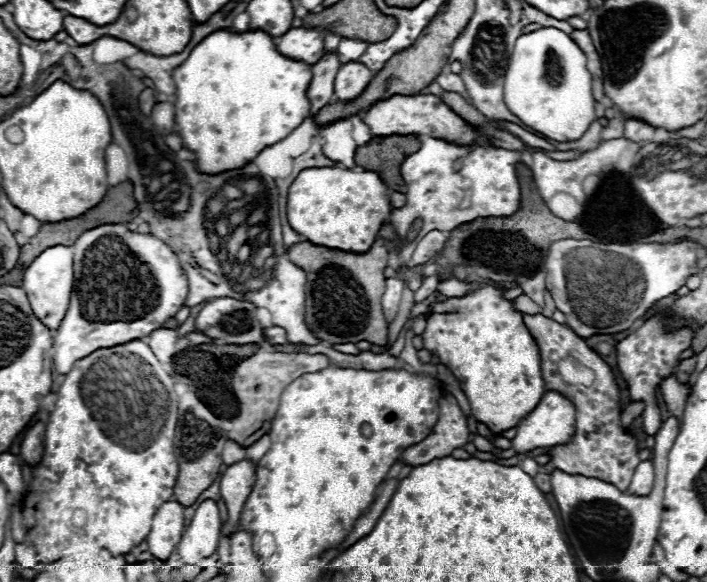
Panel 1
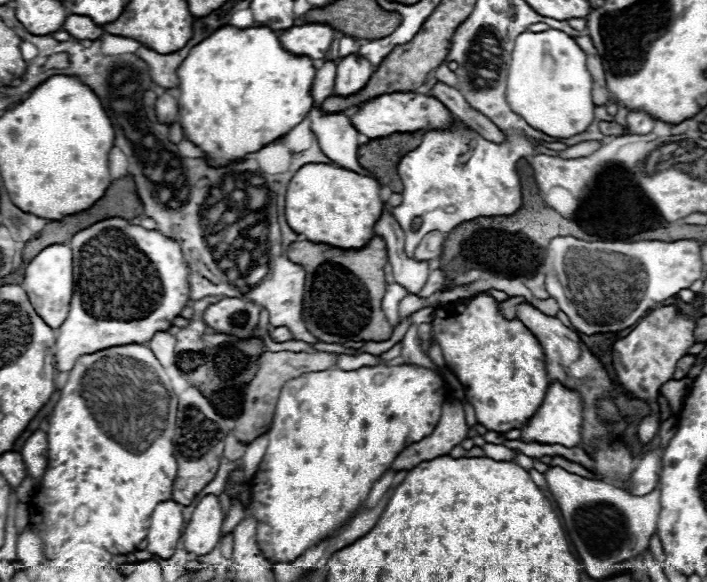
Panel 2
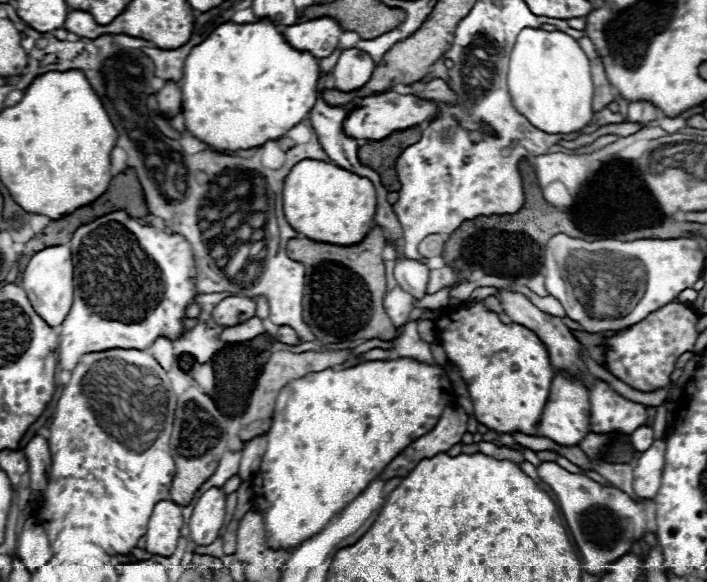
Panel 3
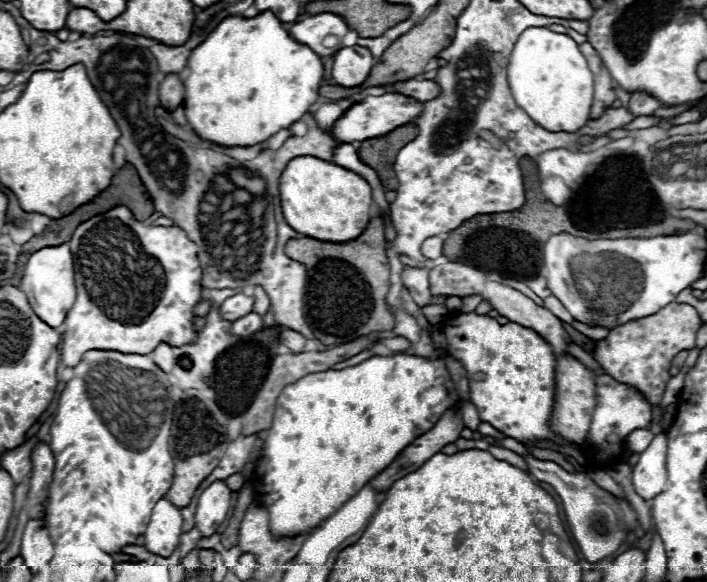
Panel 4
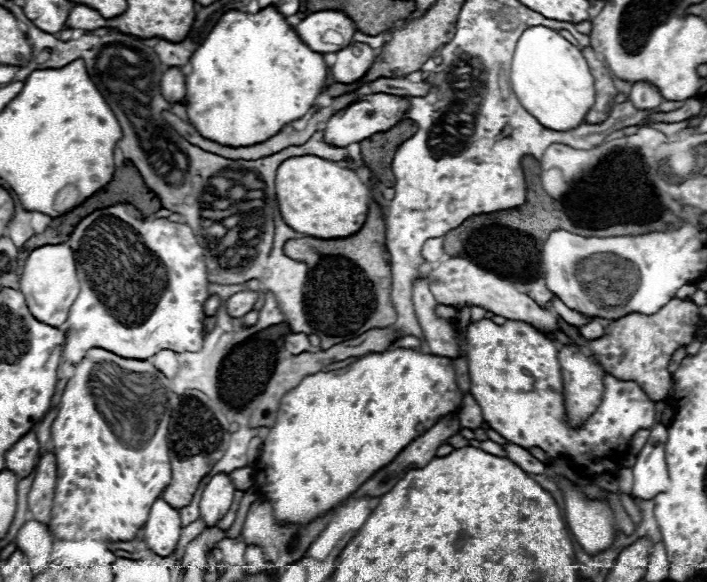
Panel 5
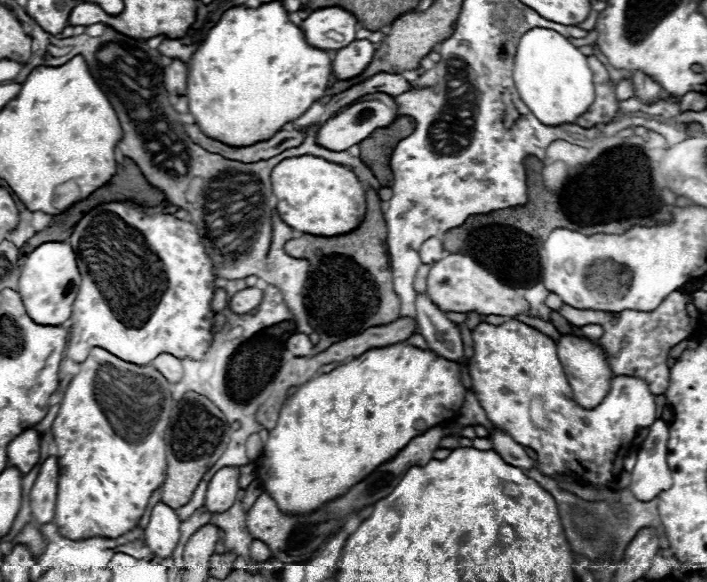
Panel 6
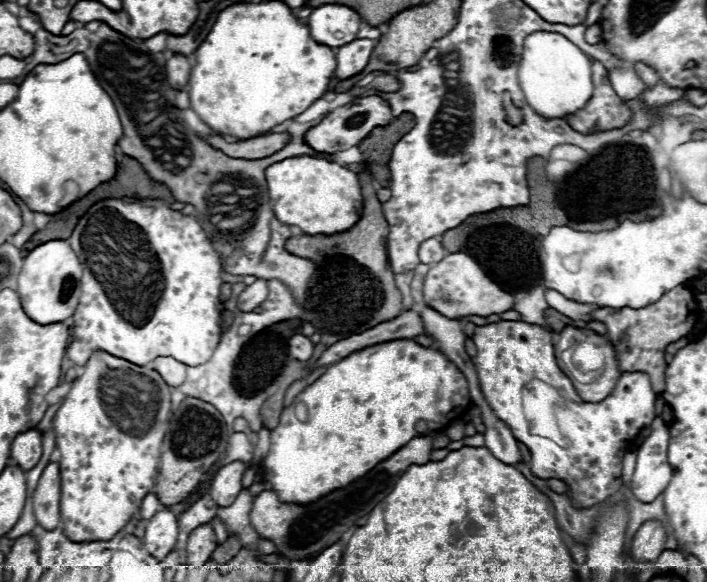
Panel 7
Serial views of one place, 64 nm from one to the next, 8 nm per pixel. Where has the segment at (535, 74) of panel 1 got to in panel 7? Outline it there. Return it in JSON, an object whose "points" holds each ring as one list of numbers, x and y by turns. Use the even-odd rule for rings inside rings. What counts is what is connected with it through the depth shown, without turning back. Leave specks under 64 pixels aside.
{"points":[[534,32,534,34,526,36,524,48,522,48,522,58,518,64,518,82,526,96,526,102,544,118,564,118,566,114,574,114,576,110,586,106,586,102,590,100,592,90,594,90,590,58,568,38,564,38,562,34,554,34,554,32]]}

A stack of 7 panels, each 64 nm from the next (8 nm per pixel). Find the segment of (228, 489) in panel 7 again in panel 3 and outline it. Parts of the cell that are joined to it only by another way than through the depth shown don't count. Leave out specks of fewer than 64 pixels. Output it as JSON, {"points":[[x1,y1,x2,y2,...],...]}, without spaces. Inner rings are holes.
{"points":[[210,488,200,496,190,518,190,538,196,546,212,544,224,524,226,514,226,494,224,490]]}

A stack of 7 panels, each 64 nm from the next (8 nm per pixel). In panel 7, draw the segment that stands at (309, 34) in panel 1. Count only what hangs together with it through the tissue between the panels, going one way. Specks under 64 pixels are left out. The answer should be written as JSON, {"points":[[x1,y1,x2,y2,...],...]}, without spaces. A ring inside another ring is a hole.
{"points":[[324,4,312,10,306,24,310,28,310,36,318,44,340,48,356,40,356,32,360,30,362,18,348,6]]}

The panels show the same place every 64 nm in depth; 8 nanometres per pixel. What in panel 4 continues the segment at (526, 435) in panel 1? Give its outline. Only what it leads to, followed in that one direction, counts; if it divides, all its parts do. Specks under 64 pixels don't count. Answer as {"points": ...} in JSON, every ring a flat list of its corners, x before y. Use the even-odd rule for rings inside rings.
{"points":[[560,358,556,364,556,396,554,396,554,410,550,418,550,428,554,434,562,436,568,442,580,444,590,428,590,418,594,412,594,380,596,374,590,372,586,366,582,366,576,358]]}

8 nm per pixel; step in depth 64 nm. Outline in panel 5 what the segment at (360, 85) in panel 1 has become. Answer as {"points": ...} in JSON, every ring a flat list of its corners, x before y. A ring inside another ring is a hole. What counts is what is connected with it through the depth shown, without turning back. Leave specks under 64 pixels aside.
{"points":[[352,42,350,46,336,52,336,62,330,68,330,72,336,82,352,84,366,74,374,58,376,58,376,52,368,44]]}

